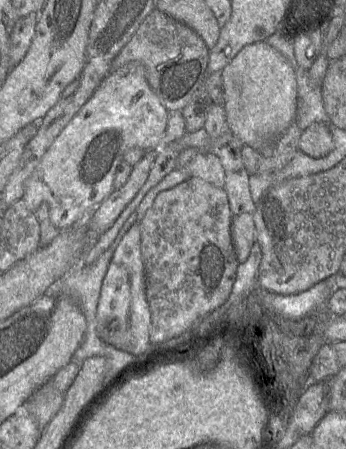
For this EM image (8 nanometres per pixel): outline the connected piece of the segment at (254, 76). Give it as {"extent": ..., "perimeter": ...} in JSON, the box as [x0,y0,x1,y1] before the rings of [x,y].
{"extent":[221,41,297,150],"perimeter":[[[266,41],[244,46],[221,71],[225,119],[242,144],[259,150],[268,147],[295,120],[297,83],[286,58]]]}

